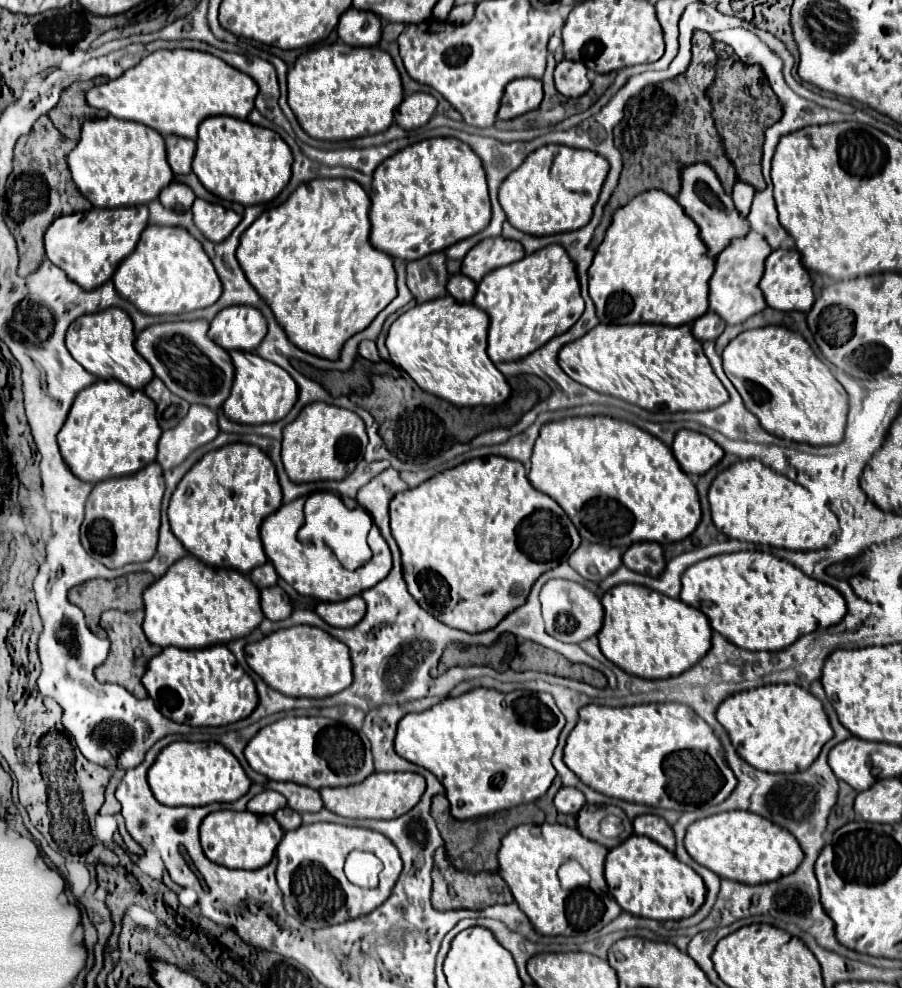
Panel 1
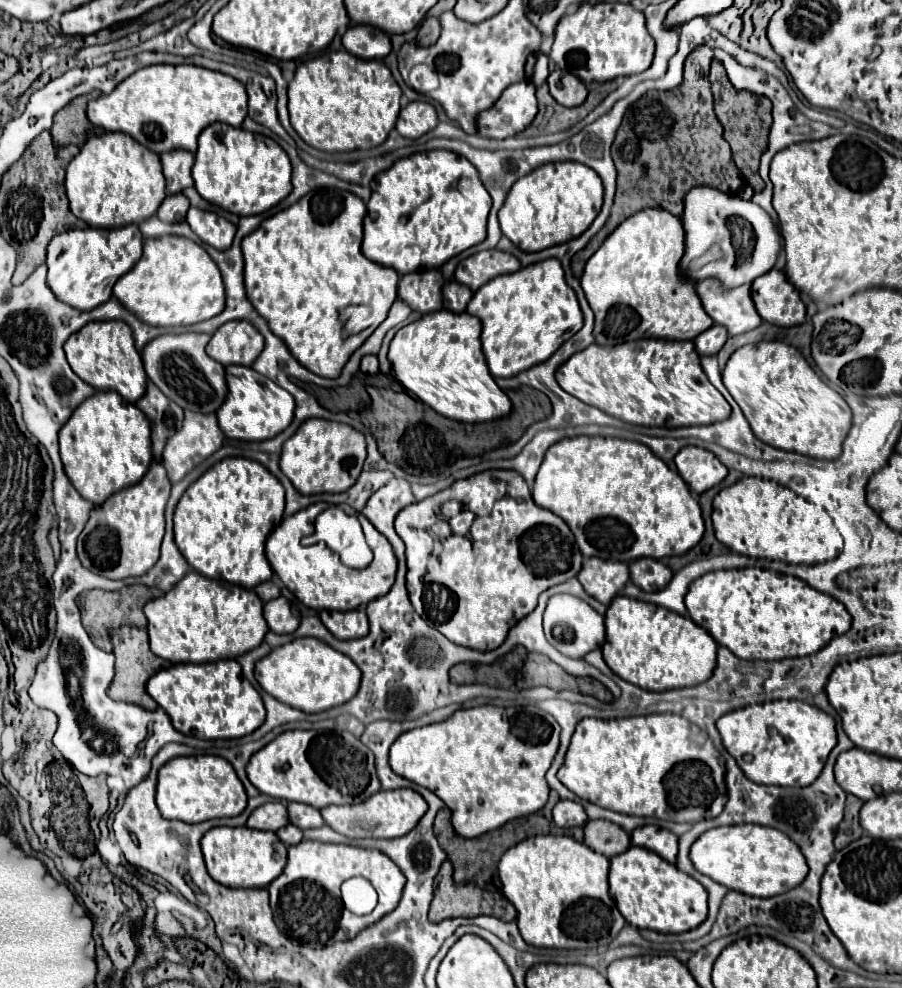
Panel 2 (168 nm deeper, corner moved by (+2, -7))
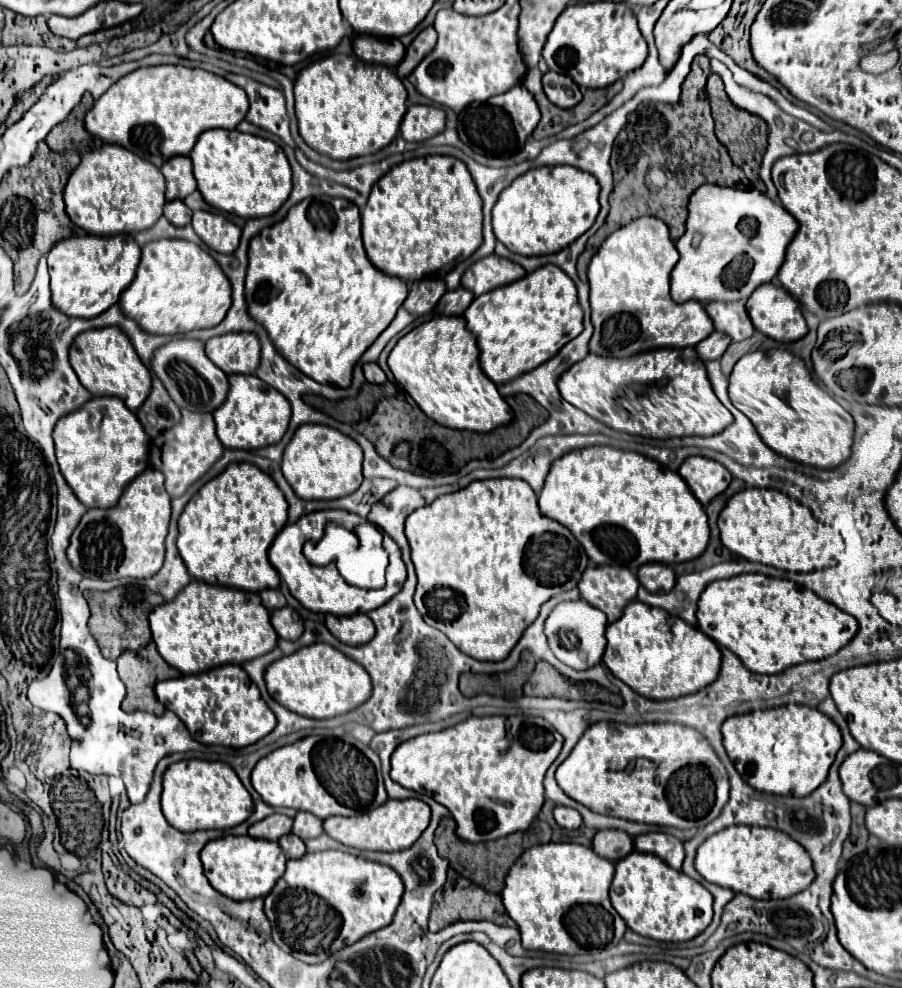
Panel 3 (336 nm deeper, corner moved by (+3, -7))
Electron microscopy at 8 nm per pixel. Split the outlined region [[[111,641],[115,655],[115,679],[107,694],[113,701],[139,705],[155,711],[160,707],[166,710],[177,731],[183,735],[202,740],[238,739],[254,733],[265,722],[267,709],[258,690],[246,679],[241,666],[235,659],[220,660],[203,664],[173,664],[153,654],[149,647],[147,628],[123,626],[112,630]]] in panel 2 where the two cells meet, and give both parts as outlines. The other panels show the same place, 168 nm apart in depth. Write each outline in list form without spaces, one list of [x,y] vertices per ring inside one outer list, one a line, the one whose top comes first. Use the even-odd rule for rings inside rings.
[[[123,626],[112,630],[111,641],[115,655],[115,679],[107,690],[108,696],[113,701],[131,703],[148,711],[155,711],[159,705],[148,695],[147,683],[157,672],[171,668],[174,664],[153,654],[151,647],[149,647],[147,628]]]
[[[235,659],[175,664],[149,679],[147,693],[166,710],[177,731],[202,740],[232,740],[248,736],[264,724],[267,715],[262,697],[246,679]]]

